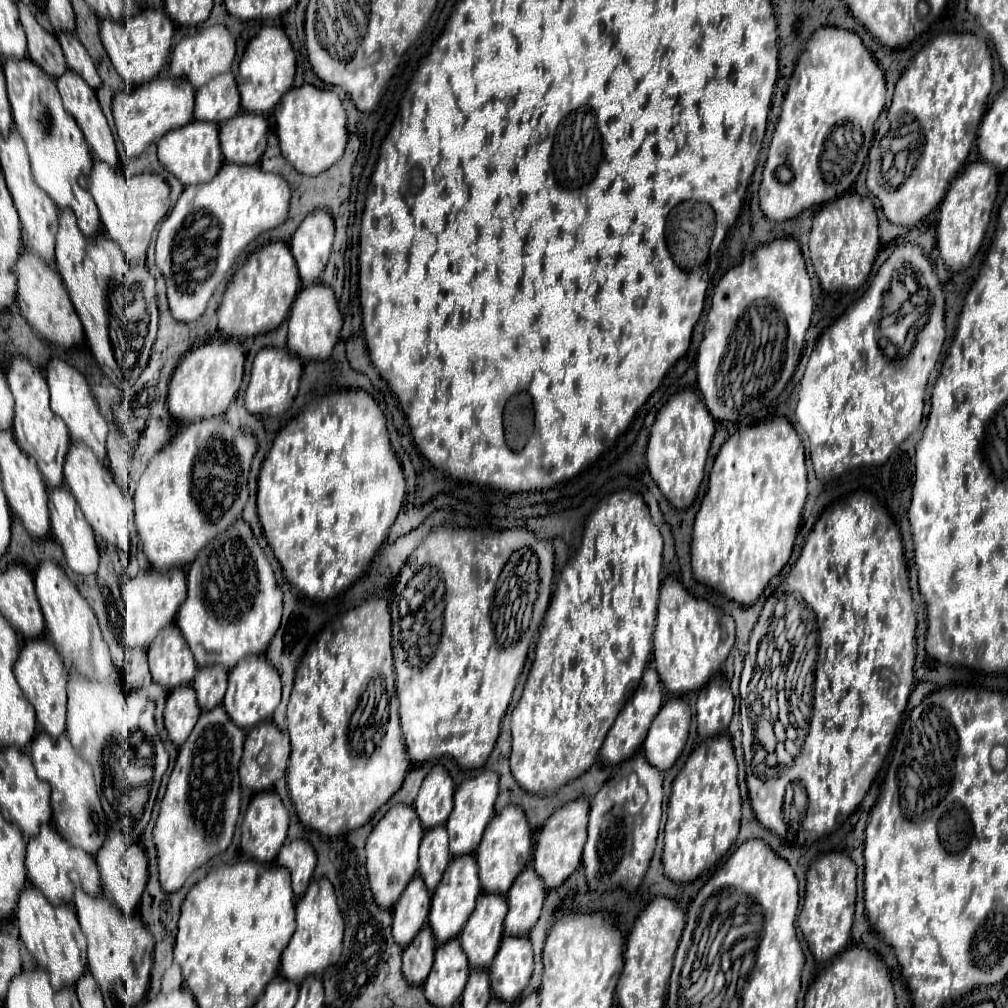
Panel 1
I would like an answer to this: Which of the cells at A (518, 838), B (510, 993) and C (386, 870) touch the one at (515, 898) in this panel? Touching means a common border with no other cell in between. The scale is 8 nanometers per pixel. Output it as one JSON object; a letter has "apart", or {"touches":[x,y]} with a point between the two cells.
{"A":{"touches":[517,877]},"B":{"touches":[515,934]},"C":"apart"}

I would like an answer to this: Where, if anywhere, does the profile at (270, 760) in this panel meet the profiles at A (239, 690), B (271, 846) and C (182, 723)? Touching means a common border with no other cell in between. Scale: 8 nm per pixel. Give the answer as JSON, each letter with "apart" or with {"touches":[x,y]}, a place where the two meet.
{"A":{"touches":[258,724]},"B":{"touches":[263,789]},"C":"apart"}

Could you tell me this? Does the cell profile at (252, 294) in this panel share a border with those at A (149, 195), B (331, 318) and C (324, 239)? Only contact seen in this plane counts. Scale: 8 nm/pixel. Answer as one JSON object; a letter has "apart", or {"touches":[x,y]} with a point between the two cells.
{"A":"apart","B":{"touches":[292,302]},"C":{"touches":[295,263]}}

